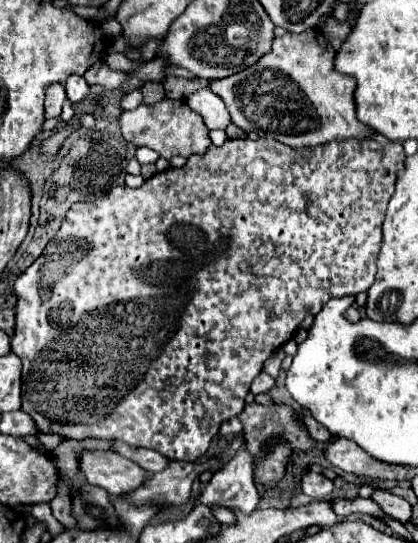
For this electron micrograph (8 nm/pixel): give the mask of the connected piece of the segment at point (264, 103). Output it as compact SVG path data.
M317 28L303 34L287 32L273 40L273 50L255 64L255 70L241 70L229 78L215 80L211 90L225 102L233 124L293 148L367 138L371 132L355 114L355 80L337 72L333 60L335 50Z

